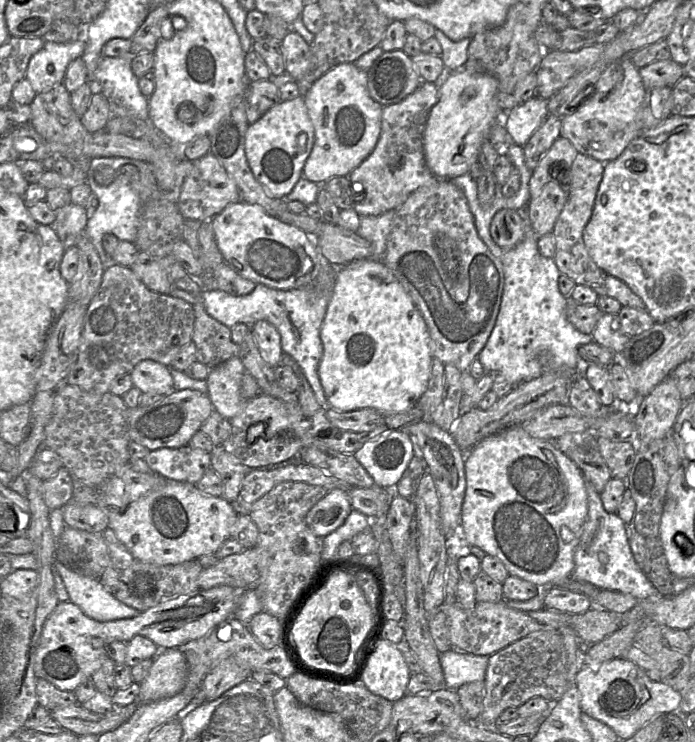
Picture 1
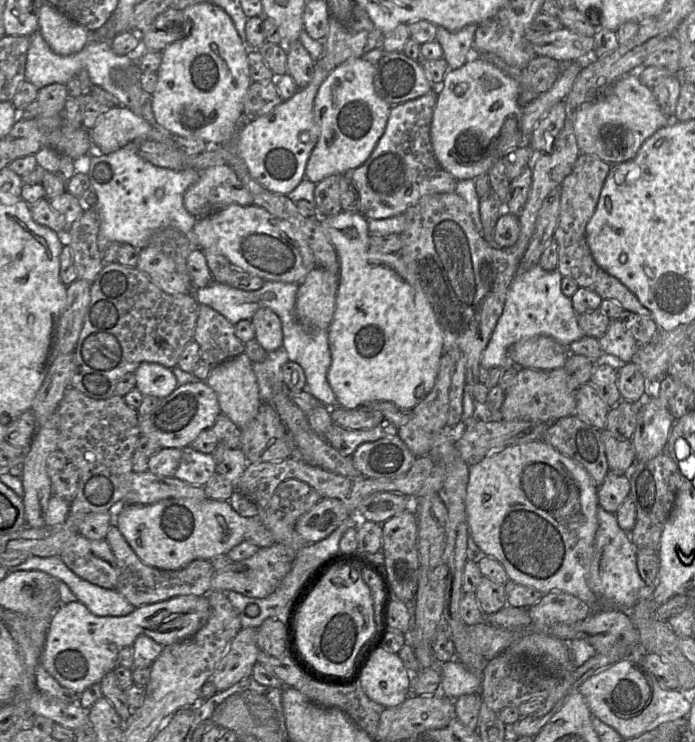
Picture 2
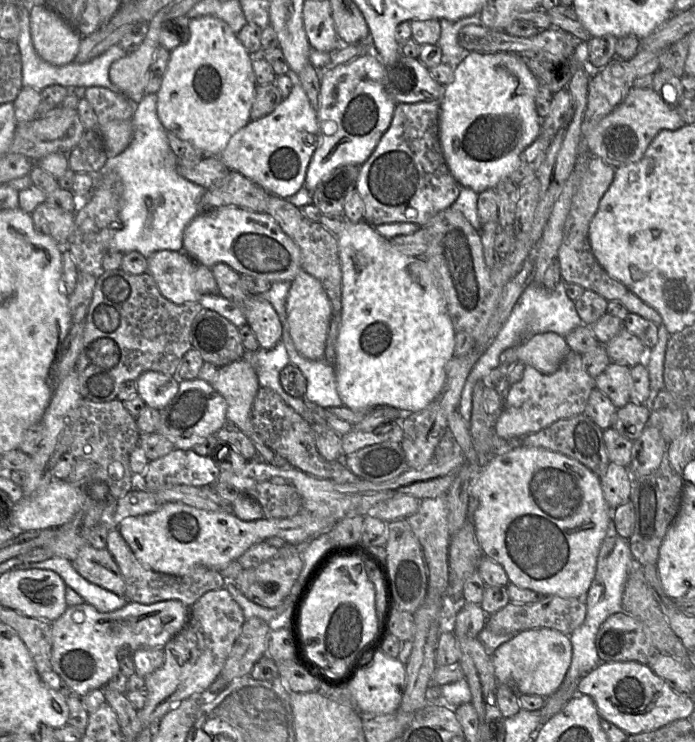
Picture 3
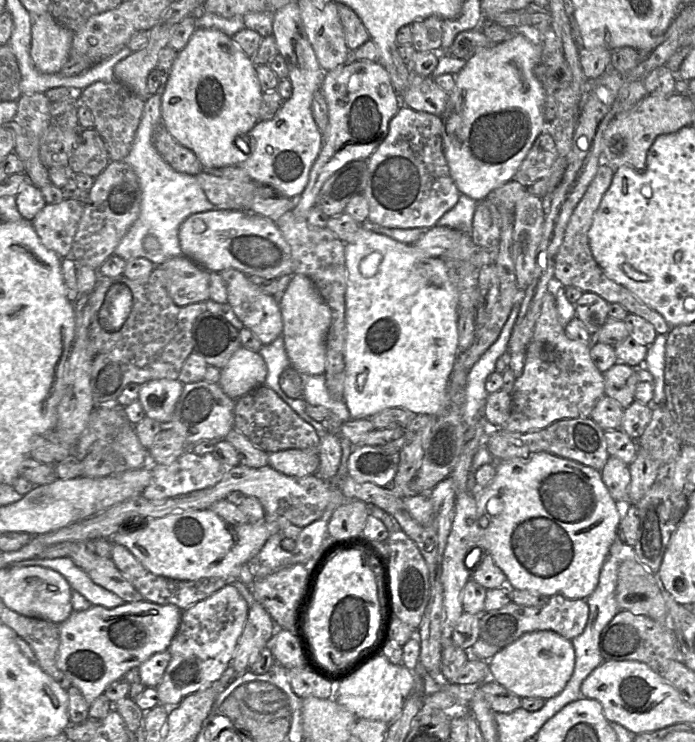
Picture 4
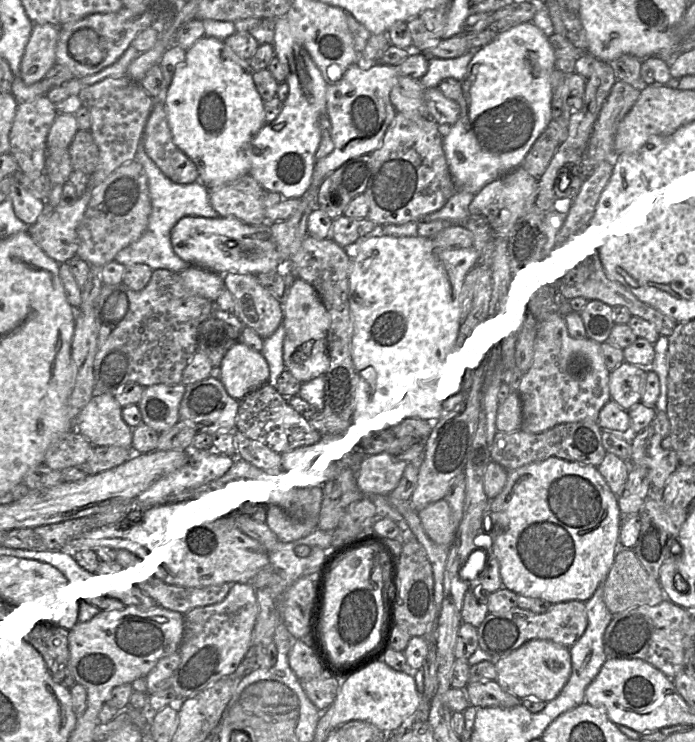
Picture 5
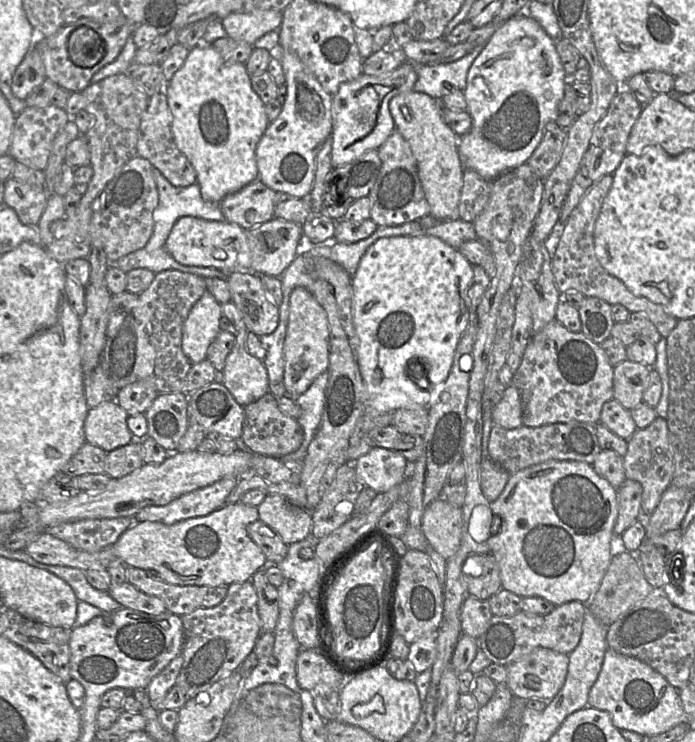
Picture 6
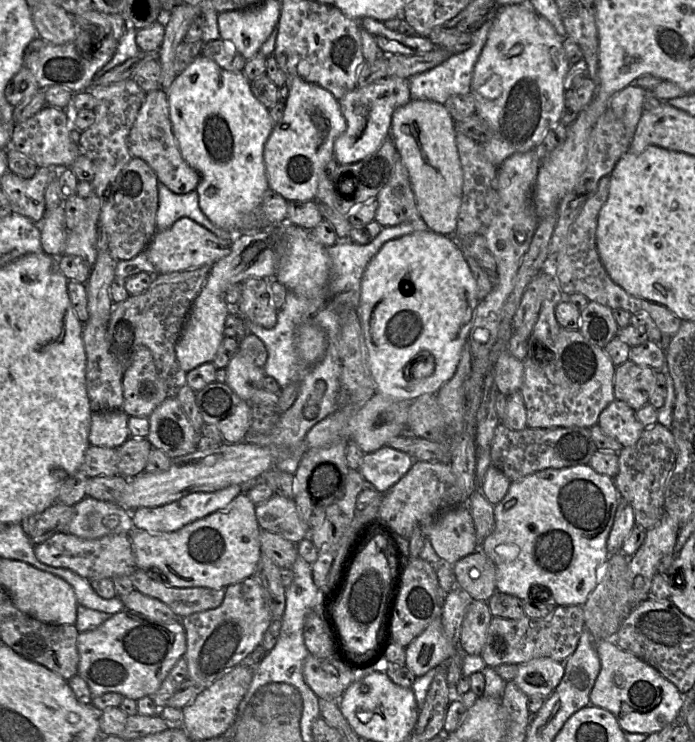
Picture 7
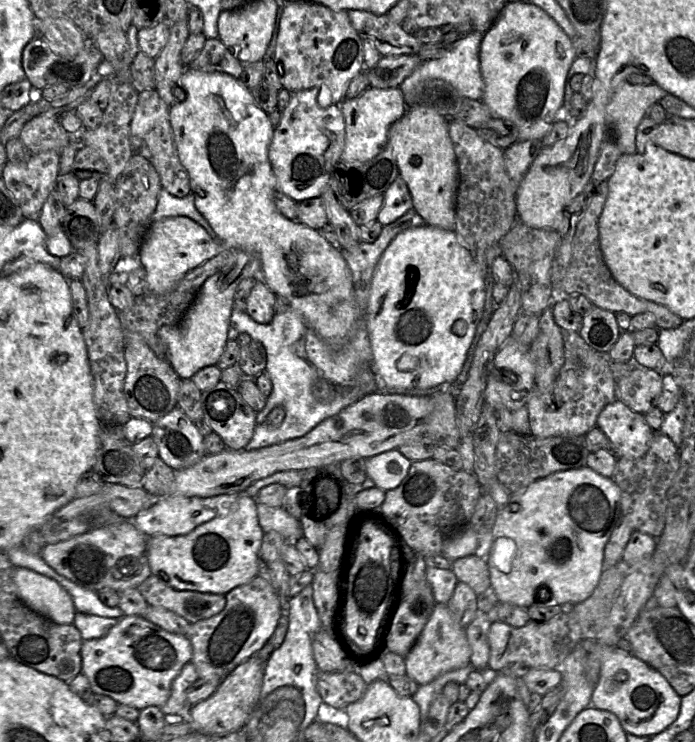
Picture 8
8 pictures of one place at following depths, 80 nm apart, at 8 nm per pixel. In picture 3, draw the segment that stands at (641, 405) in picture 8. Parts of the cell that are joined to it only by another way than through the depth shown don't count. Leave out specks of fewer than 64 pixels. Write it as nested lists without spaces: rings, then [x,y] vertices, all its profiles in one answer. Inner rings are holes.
[[[611,361],[611,364],[595,379],[595,386],[609,397],[617,409],[623,408],[631,401],[630,368]]]

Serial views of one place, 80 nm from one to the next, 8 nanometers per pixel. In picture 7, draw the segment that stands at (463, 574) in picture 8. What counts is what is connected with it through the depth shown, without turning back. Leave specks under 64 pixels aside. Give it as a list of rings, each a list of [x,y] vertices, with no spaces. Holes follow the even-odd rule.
[[[483,551],[460,559],[452,565],[452,571],[456,586],[473,600],[488,602],[496,592],[495,567]]]

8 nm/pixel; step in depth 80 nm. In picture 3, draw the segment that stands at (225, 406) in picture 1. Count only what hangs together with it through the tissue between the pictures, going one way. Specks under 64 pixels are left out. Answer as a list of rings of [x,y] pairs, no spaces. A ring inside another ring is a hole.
[[[240,358],[219,367],[210,384],[227,403],[226,421],[234,423],[252,439],[261,460],[272,462],[275,452],[263,444],[250,426],[250,412],[259,388],[257,373],[252,364]]]

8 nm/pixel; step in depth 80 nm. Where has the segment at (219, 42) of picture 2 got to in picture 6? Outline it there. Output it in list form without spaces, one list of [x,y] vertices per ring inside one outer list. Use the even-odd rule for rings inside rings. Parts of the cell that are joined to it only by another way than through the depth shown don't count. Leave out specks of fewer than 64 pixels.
[[[202,43],[190,49],[183,66],[164,88],[175,144],[194,167],[205,201],[219,204],[227,195],[258,179],[255,150],[269,121],[265,104],[252,89],[250,77],[245,64],[225,61],[210,44]]]

